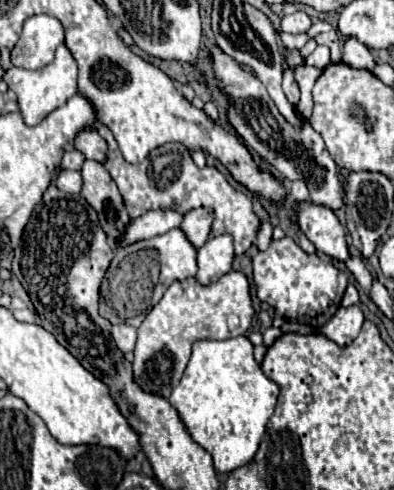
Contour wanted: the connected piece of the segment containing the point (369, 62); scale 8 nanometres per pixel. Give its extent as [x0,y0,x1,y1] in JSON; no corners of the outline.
[342,37,374,71]

